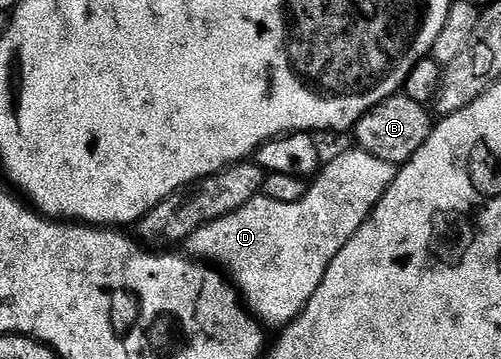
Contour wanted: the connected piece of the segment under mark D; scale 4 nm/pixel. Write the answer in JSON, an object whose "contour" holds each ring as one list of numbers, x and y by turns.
{"contour":[[360,150,341,152,322,167,319,175,309,184,309,193,299,202,275,202,264,194,251,198,247,206,239,206,235,214,215,218,183,241,188,255,212,262,218,269,231,274,231,279,246,308,261,321,266,329,280,330,290,324,311,302,315,290,323,282,323,274,335,262,335,254,351,242,351,238,373,213,373,207,387,194,397,177,398,169,391,162]]}

